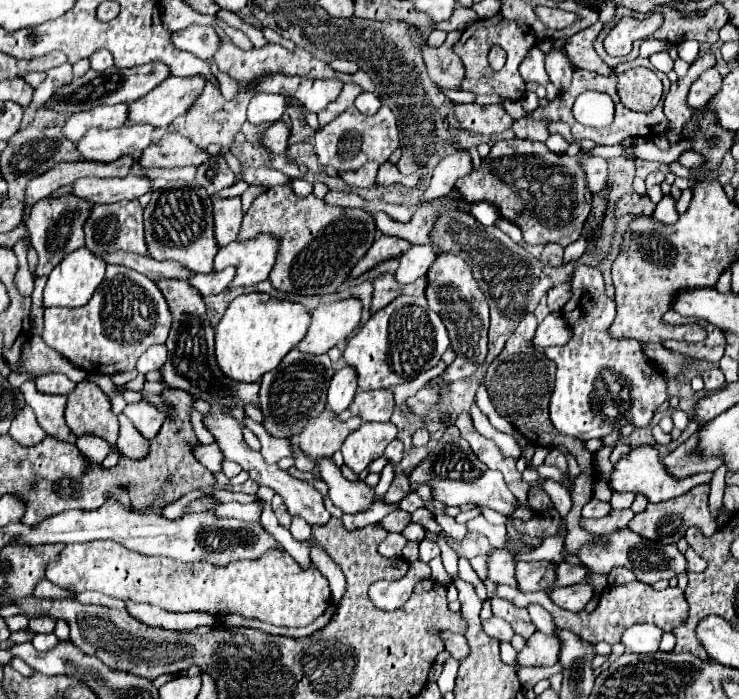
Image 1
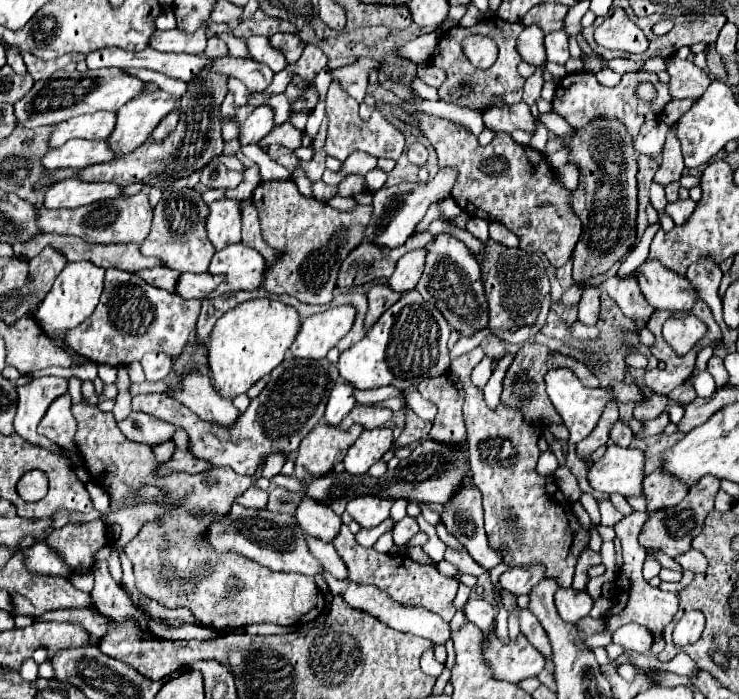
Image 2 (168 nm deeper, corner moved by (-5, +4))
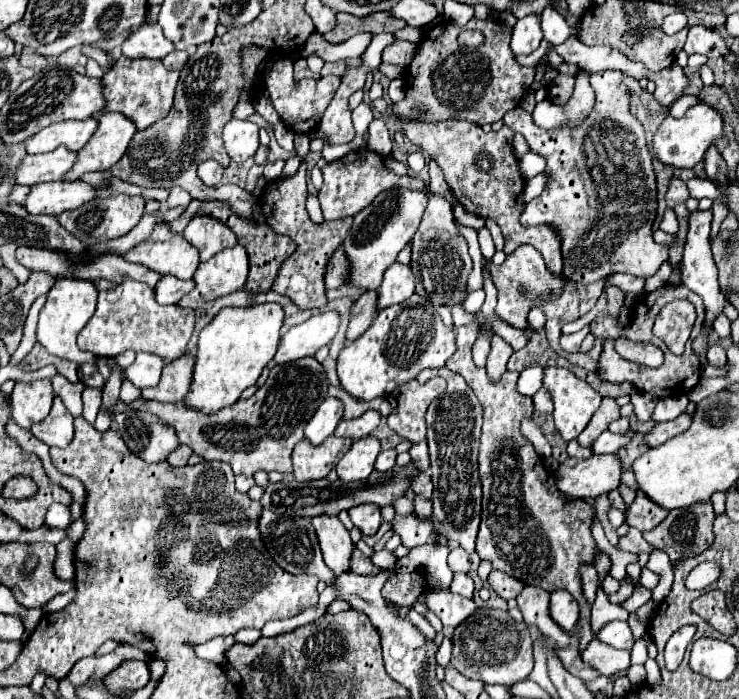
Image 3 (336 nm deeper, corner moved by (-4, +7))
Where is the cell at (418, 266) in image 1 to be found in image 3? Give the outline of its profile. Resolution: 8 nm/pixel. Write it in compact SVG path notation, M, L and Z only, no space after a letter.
M394 262L386 272L378 292L378 310L384 310L392 304L402 304L414 294L414 276L410 266Z

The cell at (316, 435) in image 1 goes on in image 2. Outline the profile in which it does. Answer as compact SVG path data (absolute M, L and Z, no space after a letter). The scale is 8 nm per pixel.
M319 423L299 445L295 457L295 477L311 479L327 475L333 465L343 461L347 449L361 435L361 425L351 425L347 431L329 423Z

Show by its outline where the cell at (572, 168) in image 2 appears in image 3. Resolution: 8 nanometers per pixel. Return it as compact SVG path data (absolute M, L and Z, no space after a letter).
M538 174L538 176L534 176L534 178L524 182L524 194L522 194L524 205L528 204L532 198L536 198L544 190L544 184L546 184L544 174Z

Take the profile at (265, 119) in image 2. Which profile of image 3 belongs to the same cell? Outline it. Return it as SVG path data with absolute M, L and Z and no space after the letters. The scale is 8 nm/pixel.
M230 120L224 126L224 148L234 162L252 158L258 150L258 126L250 120Z

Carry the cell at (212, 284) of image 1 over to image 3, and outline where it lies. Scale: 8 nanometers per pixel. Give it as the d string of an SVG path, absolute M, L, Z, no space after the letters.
M162 276L154 286L154 296L158 304L176 304L182 296L186 296L194 284L190 280L176 280L174 276Z

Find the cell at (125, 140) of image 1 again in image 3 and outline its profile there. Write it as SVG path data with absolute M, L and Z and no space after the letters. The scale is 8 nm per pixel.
M58 148L48 154L24 156L24 160L16 166L14 180L16 184L22 184L22 186L62 180L64 172L72 168L74 160L76 160L76 152L64 152L64 148Z

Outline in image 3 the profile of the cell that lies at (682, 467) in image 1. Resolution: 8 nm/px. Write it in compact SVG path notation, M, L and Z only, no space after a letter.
M636 496L636 500L630 504L628 512L626 512L626 524L630 528L638 528L640 532L646 532L650 528L656 528L668 512L664 512L664 508L656 508L656 504L650 504L650 500L646 496Z

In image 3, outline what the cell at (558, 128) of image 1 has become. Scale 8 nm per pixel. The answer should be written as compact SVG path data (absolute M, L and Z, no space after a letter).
M694 104L678 120L672 116L664 118L664 122L654 132L652 138L654 158L658 158L662 164L670 168L694 168L704 158L708 146L714 144L720 136L722 136L722 114L710 104Z

